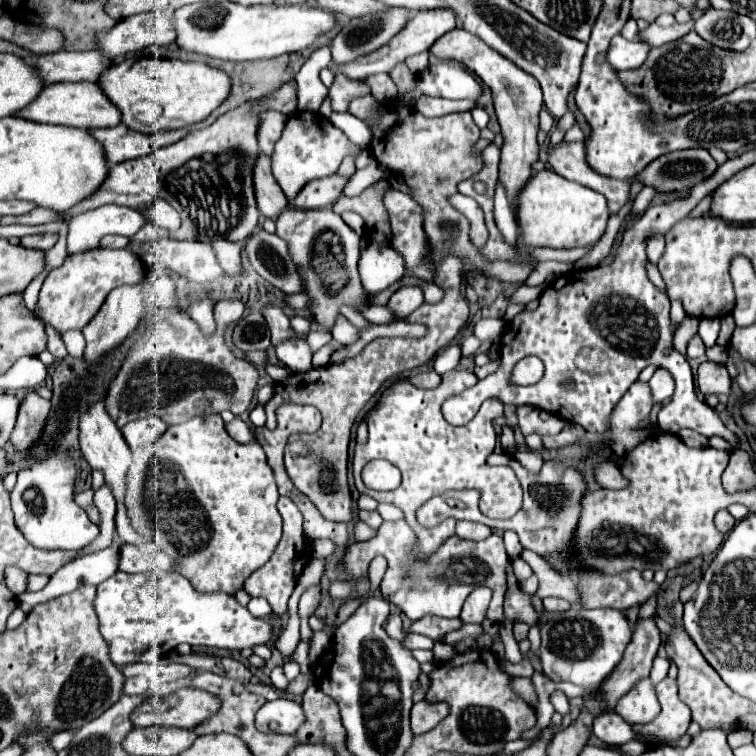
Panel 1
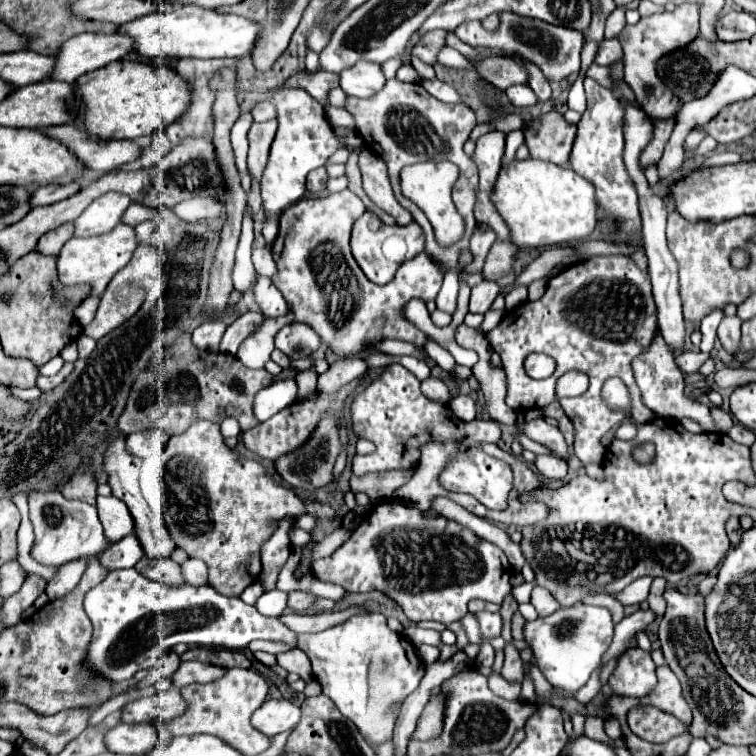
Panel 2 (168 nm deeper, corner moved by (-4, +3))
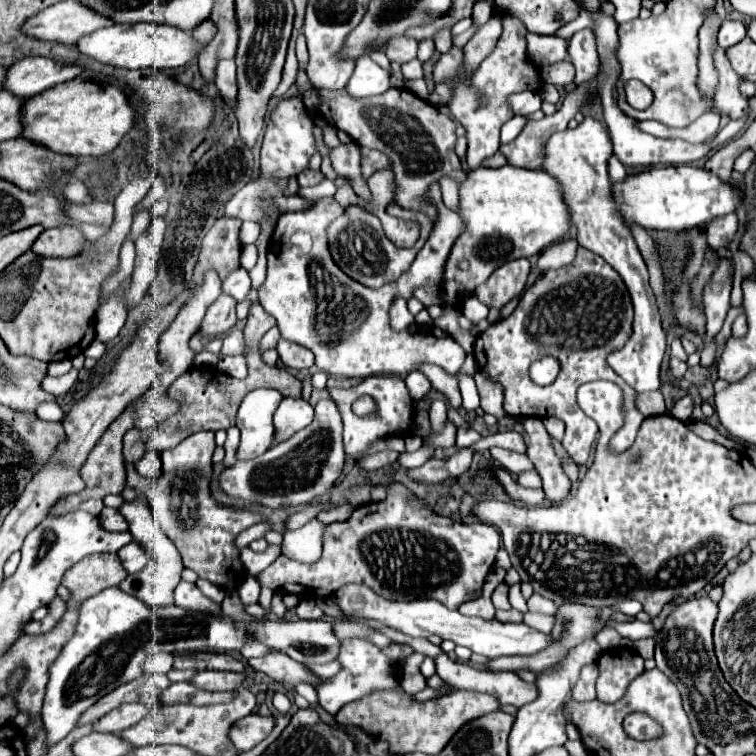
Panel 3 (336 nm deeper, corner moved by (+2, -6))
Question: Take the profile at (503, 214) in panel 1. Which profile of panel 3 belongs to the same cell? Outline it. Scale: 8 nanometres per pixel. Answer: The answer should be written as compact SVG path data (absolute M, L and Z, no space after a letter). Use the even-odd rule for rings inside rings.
M513 116L503 128L501 128L501 144L505 146L505 144L509 144L509 142L513 142L517 136L519 136L519 132L521 132L521 128L525 126L525 118L523 116Z

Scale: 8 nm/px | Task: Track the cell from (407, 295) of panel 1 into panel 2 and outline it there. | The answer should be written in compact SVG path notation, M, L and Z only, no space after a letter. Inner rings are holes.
M387 79L385 87L369 99L347 97L345 109L353 115L355 129L361 135L361 139L365 141L365 145L371 145L369 149L375 151L385 161L395 199L423 227L423 231L425 231L425 251L435 261L439 261L445 271L455 267L459 251L469 245L471 233L477 225L477 221L473 217L473 207L475 207L475 201L477 201L475 195L477 195L477 189L479 189L479 175L477 175L477 165L463 151L463 145L469 139L471 129L475 127L475 113L463 103L443 103L443 101L431 97L419 83L403 83L399 79ZM419 161L451 161L459 167L459 177L457 177L457 183L451 191L451 197L453 197L457 213L465 221L465 233L457 243L453 243L449 247L437 245L435 231L433 231L429 219L425 217L425 213L421 213L421 209L417 205L413 205L409 199L405 199L401 189L399 189L399 171L405 165L413 165L413 163L419 163Z

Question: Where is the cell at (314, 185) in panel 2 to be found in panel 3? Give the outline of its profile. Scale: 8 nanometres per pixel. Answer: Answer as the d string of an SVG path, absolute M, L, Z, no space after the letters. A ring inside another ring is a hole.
M305 170L305 172L301 172L299 176L297 176L297 182L299 182L299 186L303 188L303 186L315 186L315 184L319 184L323 180L323 174L321 172L315 172L315 170Z

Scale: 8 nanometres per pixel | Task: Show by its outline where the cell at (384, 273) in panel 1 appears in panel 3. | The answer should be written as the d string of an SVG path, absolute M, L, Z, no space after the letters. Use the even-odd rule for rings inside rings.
M395 204L387 206L387 214L395 216L395 218L401 218L401 220L413 220L413 222L419 224L421 234L419 234L419 240L415 242L415 246L411 246L411 248L397 248L383 234L381 222L373 214L369 214L367 210L363 210L359 206L349 206L345 210L345 214L341 218L337 218L331 224L331 228L329 228L329 250L331 250L331 256L333 256L335 264L347 276L351 276L353 280L357 280L359 284L363 284L367 288L381 288L383 284L387 284L391 280L397 280L413 264L417 252L423 248L423 244L427 242L429 232L431 232L429 220L423 214L403 210L403 208L395 206Z

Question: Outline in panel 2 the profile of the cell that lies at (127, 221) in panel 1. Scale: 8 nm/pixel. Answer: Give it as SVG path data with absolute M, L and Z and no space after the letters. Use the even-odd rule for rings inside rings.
M117 191L99 195L81 213L79 221L75 221L75 235L77 237L93 237L93 235L107 233L117 223L121 223L121 215L123 215L125 207L129 207L129 203L131 203L131 199Z

